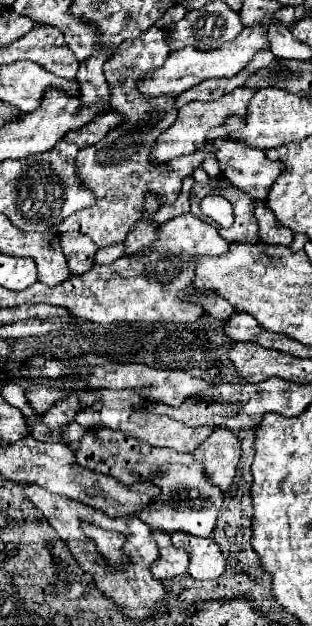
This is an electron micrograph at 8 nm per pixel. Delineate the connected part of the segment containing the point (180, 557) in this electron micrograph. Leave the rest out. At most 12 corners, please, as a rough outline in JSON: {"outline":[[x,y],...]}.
{"outline":[[153,531],[159,559],[151,567],[161,581],[187,573],[189,555],[175,549],[171,535]]}

